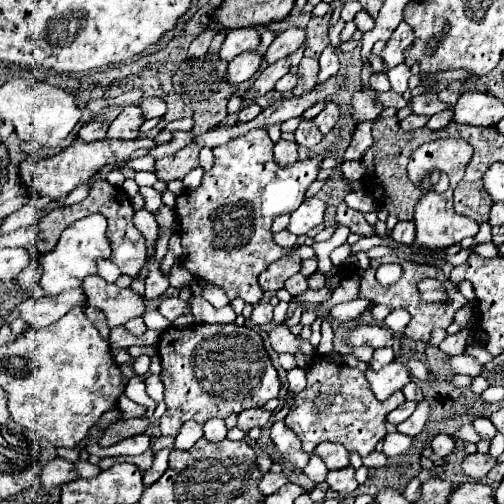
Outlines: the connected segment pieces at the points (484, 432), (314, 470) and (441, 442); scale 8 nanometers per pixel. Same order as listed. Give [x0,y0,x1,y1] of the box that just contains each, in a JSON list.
[[474,418,498,440],[302,454,328,482],[432,434,458,456]]

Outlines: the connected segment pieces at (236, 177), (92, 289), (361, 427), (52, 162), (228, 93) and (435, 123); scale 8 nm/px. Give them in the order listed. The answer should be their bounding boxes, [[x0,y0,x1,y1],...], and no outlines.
[[176,128,326,304],[82,276,146,328],[286,356,406,456],[20,138,154,200],[149,52,238,160],[426,110,452,130]]

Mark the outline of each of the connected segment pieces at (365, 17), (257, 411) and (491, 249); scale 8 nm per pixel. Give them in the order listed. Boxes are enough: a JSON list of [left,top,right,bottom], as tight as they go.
[[354,10,374,32],[238,408,272,432],[472,242,498,258]]

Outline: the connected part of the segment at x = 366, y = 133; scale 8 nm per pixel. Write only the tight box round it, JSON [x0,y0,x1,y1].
[340,122,372,162]

